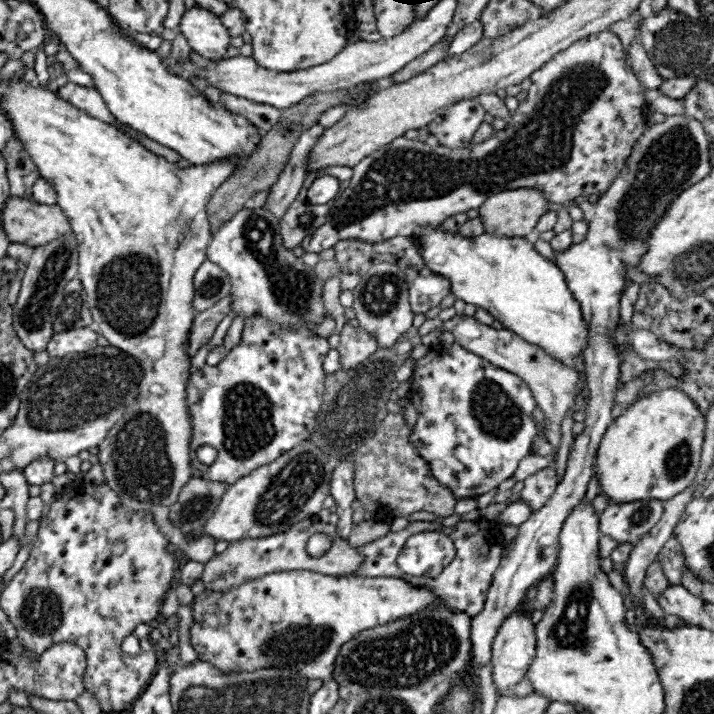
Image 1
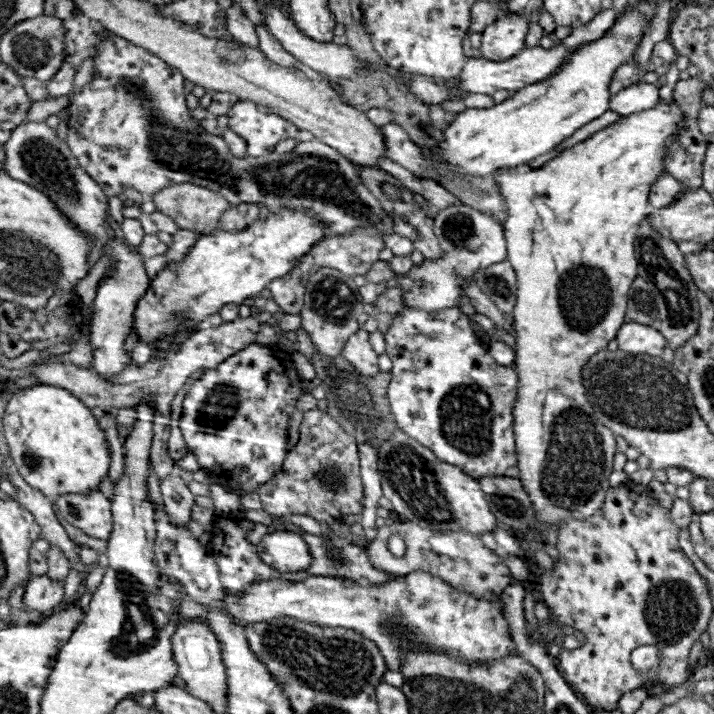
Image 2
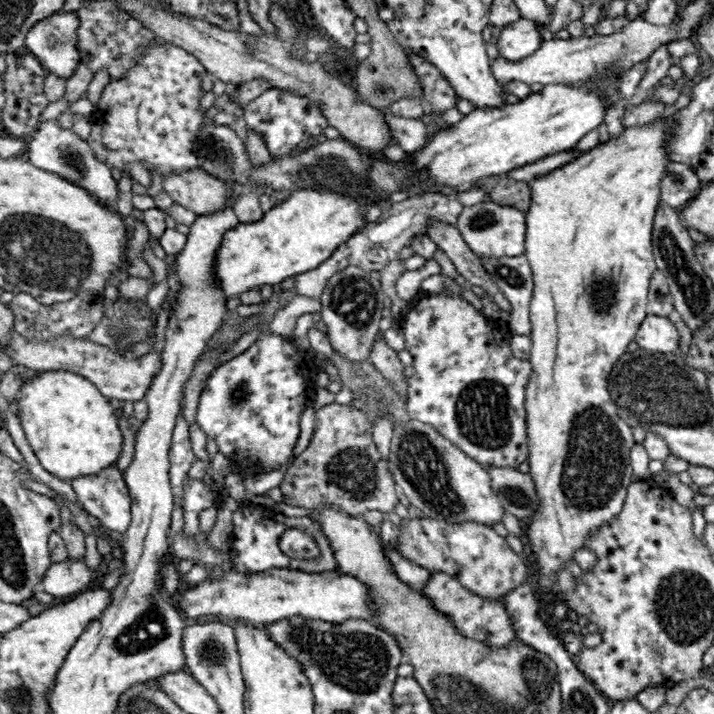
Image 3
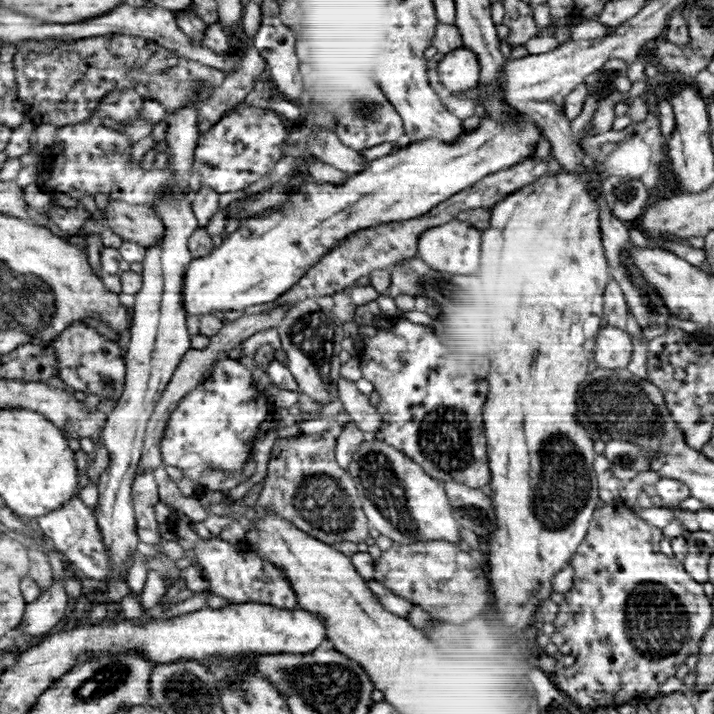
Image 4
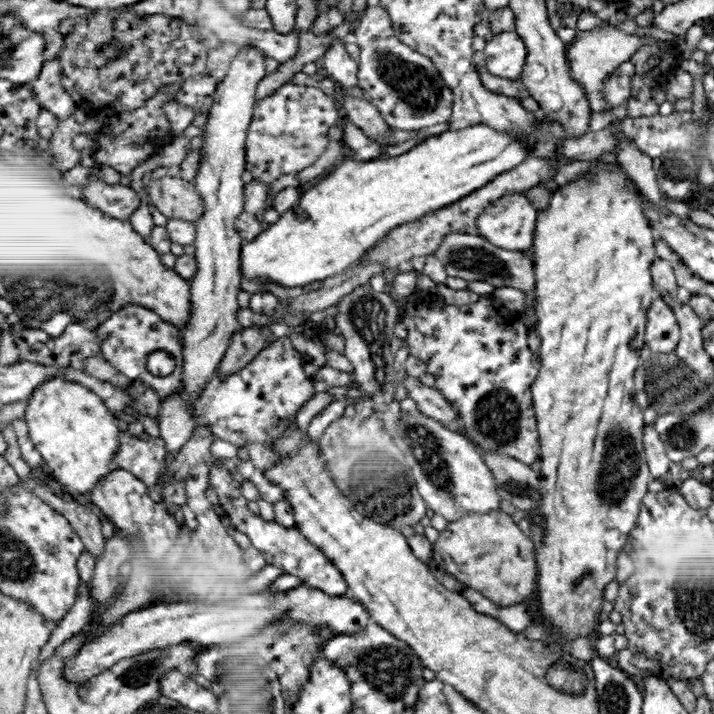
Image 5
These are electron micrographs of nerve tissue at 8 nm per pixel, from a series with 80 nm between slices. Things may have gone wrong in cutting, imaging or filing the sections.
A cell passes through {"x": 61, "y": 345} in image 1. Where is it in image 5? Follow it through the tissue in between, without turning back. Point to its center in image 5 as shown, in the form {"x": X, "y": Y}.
{"x": 662, "y": 329}

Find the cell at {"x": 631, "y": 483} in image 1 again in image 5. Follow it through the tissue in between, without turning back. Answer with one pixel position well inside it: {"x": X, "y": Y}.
{"x": 76, "y": 431}

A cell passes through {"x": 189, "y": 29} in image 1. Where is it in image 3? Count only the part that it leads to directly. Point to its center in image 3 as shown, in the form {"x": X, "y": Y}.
{"x": 518, "y": 41}

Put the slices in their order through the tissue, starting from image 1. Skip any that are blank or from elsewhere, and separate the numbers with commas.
1, 2, 3, 4, 5

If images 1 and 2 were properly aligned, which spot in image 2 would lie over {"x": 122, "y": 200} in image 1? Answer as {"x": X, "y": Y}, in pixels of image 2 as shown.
{"x": 591, "y": 200}

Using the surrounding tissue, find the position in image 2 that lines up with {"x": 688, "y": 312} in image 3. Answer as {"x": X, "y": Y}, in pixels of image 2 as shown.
{"x": 669, "y": 315}

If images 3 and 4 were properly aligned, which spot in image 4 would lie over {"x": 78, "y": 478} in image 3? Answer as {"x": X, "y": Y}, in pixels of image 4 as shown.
{"x": 44, "y": 522}

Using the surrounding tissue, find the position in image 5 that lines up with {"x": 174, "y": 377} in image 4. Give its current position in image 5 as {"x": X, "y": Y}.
{"x": 227, "y": 358}

